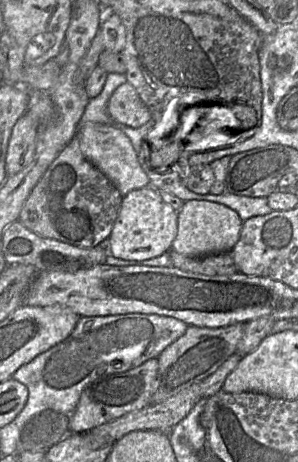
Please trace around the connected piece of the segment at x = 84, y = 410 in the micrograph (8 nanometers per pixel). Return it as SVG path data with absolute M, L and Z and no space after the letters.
M151 358L128 371L102 375L88 384L82 391L75 410L70 415L71 433L86 433L92 428L150 405L156 389L158 367L158 359Z

